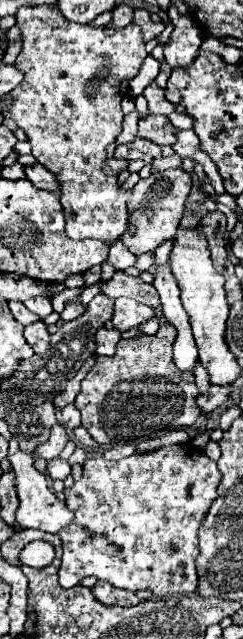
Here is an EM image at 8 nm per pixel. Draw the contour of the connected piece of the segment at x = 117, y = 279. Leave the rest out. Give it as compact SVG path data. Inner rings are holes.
M116 270L110 280L100 282L100 290L102 290L102 294L106 294L112 300L126 296L126 298L138 300L142 304L148 304L152 308L158 308L158 304L160 304L160 298L152 284L146 284L146 282L142 282L140 276L130 276L124 270Z

